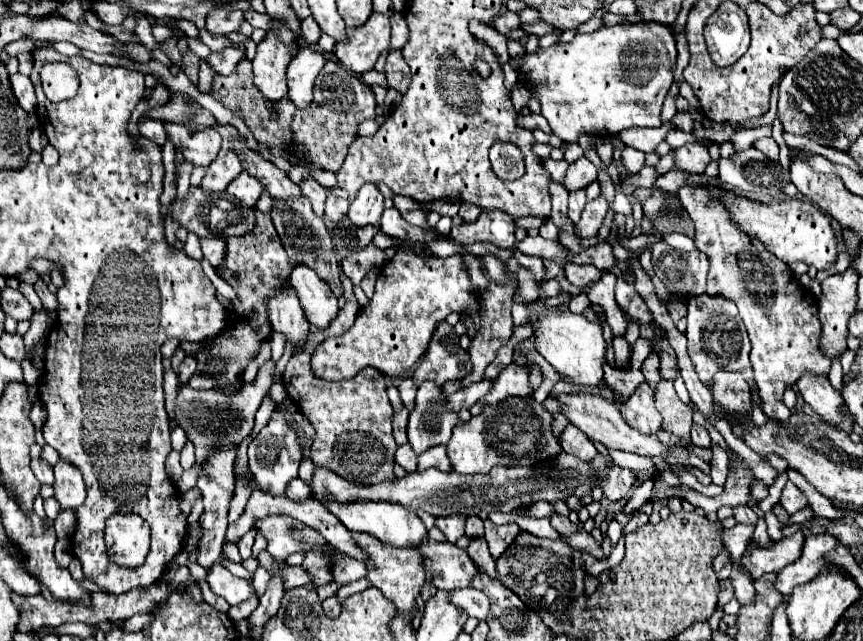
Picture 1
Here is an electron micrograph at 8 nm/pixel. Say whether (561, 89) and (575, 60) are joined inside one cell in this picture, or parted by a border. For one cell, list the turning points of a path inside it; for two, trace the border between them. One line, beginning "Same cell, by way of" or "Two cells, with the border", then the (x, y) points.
Same cell, by way of (566, 75)

